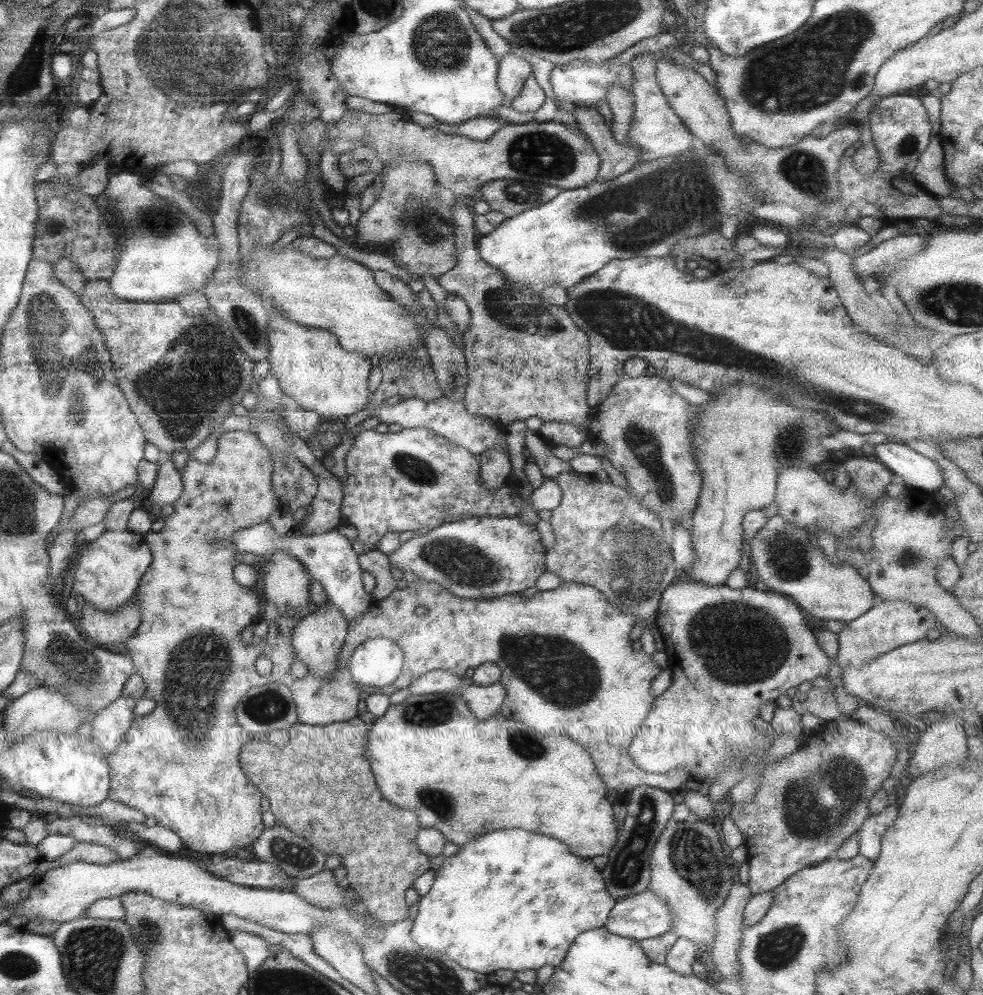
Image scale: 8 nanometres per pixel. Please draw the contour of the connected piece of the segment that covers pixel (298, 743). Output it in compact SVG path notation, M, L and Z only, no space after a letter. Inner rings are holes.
M359 716L349 721L338 721L326 725L320 721L300 721L289 728L288 741L280 746L268 743L266 739L259 741L256 737L252 741L249 740L242 747L242 751L240 751L239 762L248 780L261 792L262 797L268 798L270 811L274 814L277 824L285 826L296 836L305 838L317 851L323 852L326 856L332 856L332 854L340 856L342 858L341 863L346 869L346 883L353 889L356 896L360 898L369 916L374 917L380 924L393 925L395 922L408 917L409 907L405 900L406 891L413 886L413 882L418 876L422 876L424 872L428 872L431 869L430 860L427 854L420 852L415 841L418 831L421 829L416 814L388 802L388 799L384 798L383 794L378 790L374 775L370 771L370 763L366 759L365 744L368 729L369 725L364 723Z

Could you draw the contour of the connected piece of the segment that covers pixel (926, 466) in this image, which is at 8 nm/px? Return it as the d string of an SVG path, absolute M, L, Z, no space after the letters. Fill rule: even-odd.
M888 441L871 448L876 448L876 452L872 452L876 456L871 457L889 468L895 479L907 488L933 495L945 485L942 469L932 459L906 445Z

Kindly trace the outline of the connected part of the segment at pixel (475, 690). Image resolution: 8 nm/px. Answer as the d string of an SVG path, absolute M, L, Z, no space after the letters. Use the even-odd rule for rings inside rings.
M501 683L489 686L471 685L460 694L471 713L476 718L484 720L501 712L501 704L506 698L506 687Z

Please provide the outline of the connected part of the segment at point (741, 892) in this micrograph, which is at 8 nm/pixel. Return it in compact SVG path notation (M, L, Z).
M734 882L716 914L715 940L711 946L711 967L724 979L735 978L739 974L738 951L743 934L743 913L752 898L749 886Z

